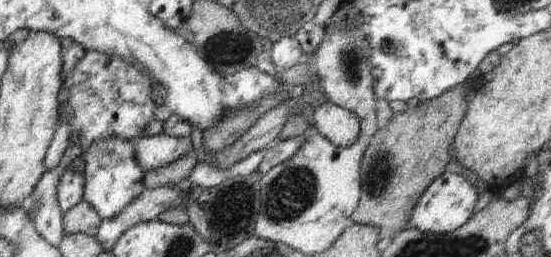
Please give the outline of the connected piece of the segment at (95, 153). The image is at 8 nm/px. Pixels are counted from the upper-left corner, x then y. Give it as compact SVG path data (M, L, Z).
M118 136L93 141L81 155L85 169L83 174L83 200L93 205L102 219L118 215L126 205L142 193L144 169L135 157L135 142Z

